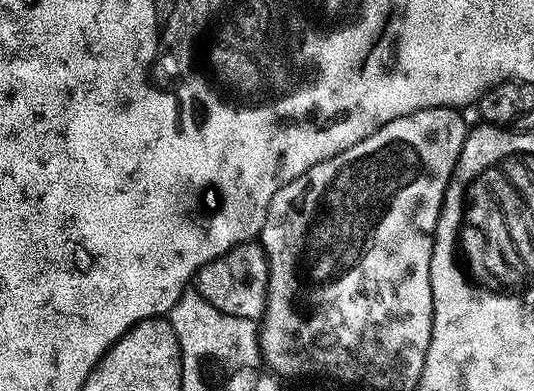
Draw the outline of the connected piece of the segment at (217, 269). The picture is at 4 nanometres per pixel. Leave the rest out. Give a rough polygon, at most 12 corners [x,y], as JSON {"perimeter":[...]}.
{"perimeter":[[255,240],[196,272],[218,311],[259,318],[268,261]]}

